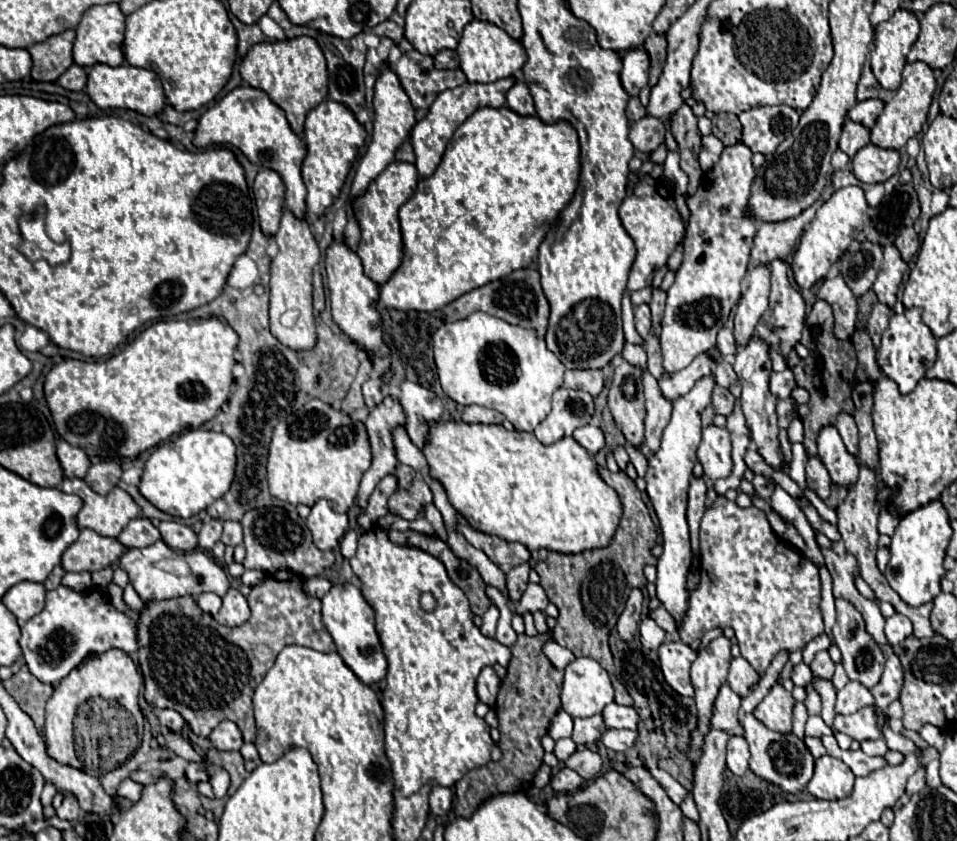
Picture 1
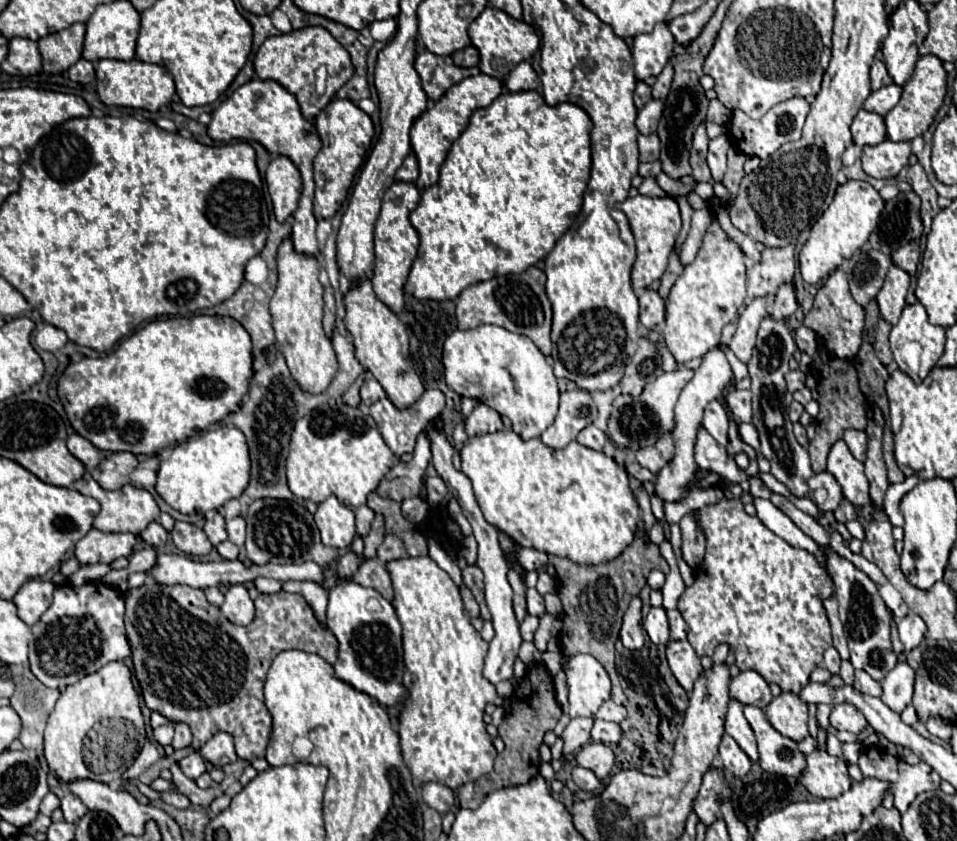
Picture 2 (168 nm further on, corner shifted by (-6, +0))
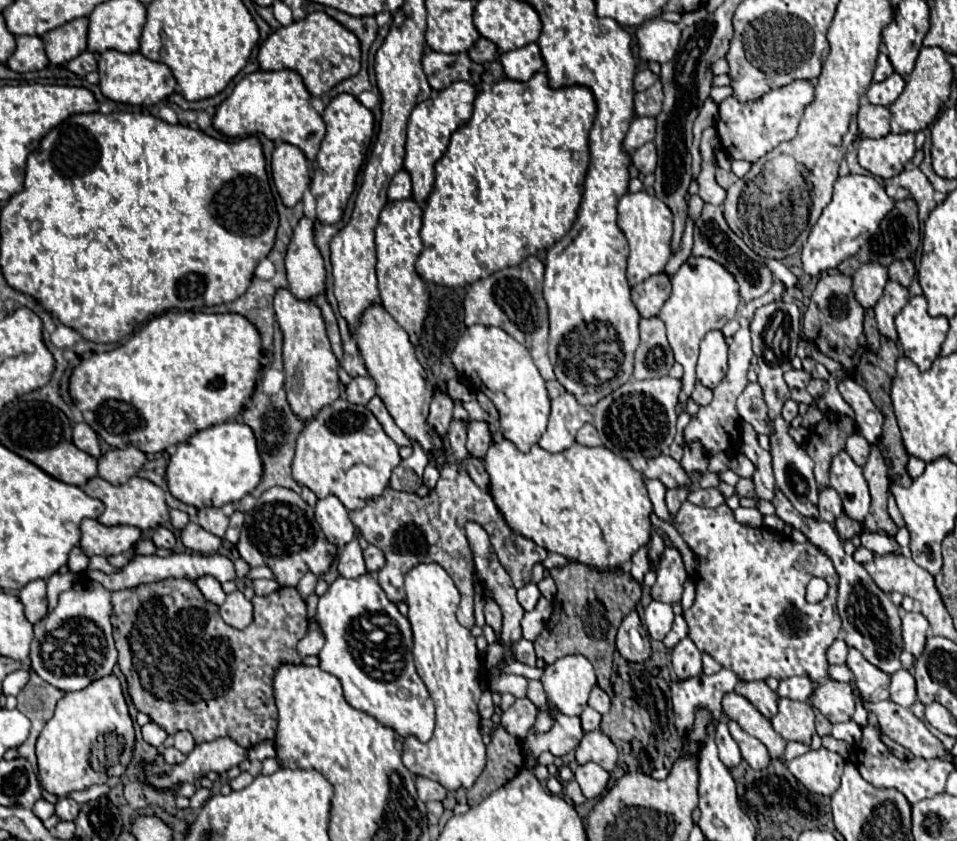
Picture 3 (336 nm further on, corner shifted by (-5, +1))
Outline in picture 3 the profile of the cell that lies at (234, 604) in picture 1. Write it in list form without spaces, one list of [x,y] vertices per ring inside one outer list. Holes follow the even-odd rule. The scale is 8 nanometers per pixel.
[[[234,591],[226,597],[224,605],[220,605],[220,617],[228,625],[236,629],[244,629],[252,621],[252,603],[244,597],[242,591]]]

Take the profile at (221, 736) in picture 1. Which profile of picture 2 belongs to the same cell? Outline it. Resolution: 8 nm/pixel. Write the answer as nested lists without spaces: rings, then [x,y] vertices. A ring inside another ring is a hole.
[[[219,732],[215,734],[205,746],[201,746],[199,754],[203,756],[203,760],[209,764],[213,764],[215,768],[231,764],[237,760],[235,754],[235,746],[233,746],[233,736],[227,732]]]

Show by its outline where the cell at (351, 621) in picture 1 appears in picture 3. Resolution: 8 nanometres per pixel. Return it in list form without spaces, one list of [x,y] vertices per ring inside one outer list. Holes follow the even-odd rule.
[[[366,573],[358,579],[338,577],[328,591],[318,601],[316,619],[324,631],[326,645],[320,651],[320,669],[336,675],[344,687],[346,701],[372,717],[376,717],[382,725],[392,727],[400,737],[414,735],[420,741],[428,741],[434,731],[434,703],[426,691],[426,685],[418,677],[412,661],[412,629],[406,617],[398,611],[398,607],[386,597],[382,587],[376,581],[374,573]],[[378,615],[386,617],[386,625],[378,625]]]

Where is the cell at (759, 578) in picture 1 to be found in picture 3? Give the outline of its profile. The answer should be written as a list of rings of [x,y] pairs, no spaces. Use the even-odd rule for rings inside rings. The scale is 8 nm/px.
[[[684,501],[672,525],[698,559],[696,599],[694,605],[684,611],[684,619],[690,627],[688,637],[694,641],[698,651],[712,655],[722,667],[734,671],[740,681],[768,677],[787,679],[794,675],[816,679],[818,684],[824,685],[824,691],[816,691],[816,696],[810,697],[811,703],[830,723],[850,721],[854,715],[854,697],[850,685],[836,683],[826,677],[826,649],[840,633],[840,617],[836,611],[838,575],[832,567],[832,561],[824,553],[818,553],[818,549],[814,549],[814,545],[808,541],[796,543],[786,539],[784,533],[772,533],[766,527],[748,527],[738,523],[728,505],[708,509]],[[810,577],[822,577],[826,583],[830,583],[826,599],[816,605],[810,605],[804,599]]]

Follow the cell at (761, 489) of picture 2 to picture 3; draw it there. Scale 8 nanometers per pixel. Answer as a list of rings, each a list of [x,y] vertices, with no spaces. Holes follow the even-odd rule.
[[[740,479],[736,483],[736,495],[738,497],[756,497],[756,491],[754,491],[754,483],[750,479]]]

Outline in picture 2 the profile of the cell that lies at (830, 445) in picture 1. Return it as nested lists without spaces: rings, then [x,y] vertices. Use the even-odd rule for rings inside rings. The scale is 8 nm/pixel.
[[[843,440],[835,442],[831,448],[827,458],[827,472],[835,476],[843,488],[843,496],[853,506],[865,506],[869,502],[869,482],[865,478],[863,464],[853,458]]]

